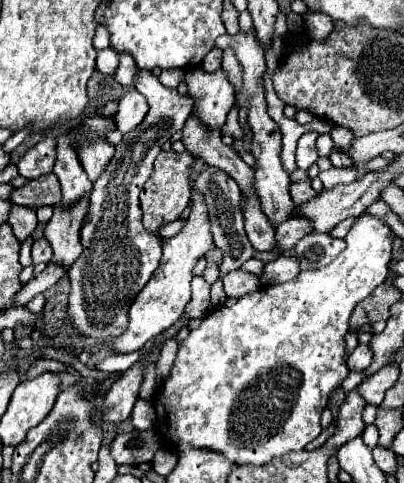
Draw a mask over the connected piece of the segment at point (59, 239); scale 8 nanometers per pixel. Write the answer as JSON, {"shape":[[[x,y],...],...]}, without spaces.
{"shape":[[[82,199],[82,203],[76,203],[74,207],[54,207],[54,215],[46,225],[46,239],[50,241],[54,249],[52,263],[70,267],[82,253],[80,243],[80,227],[86,213],[88,201]]]}

